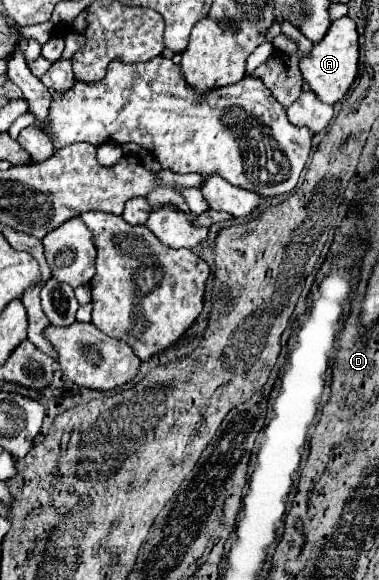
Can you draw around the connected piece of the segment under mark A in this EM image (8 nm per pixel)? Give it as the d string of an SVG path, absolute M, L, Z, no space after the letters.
M344 16L328 28L326 36L312 46L312 52L308 56L300 58L300 72L312 92L326 104L338 102L346 90L352 86L356 72L358 72L358 34L356 34L356 24Z

